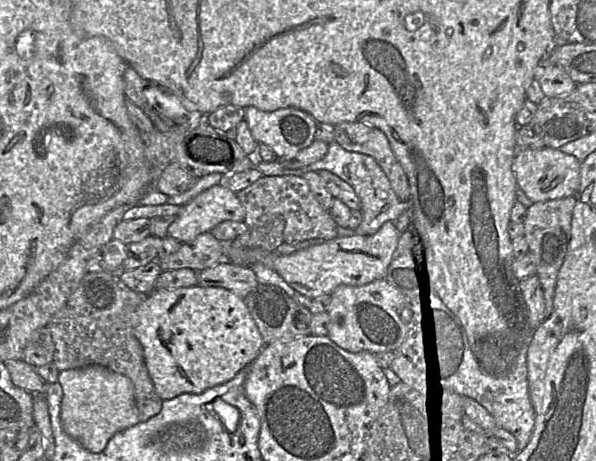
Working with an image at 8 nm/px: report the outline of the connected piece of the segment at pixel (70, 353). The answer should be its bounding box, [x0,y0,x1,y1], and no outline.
[46,272,163,422]

